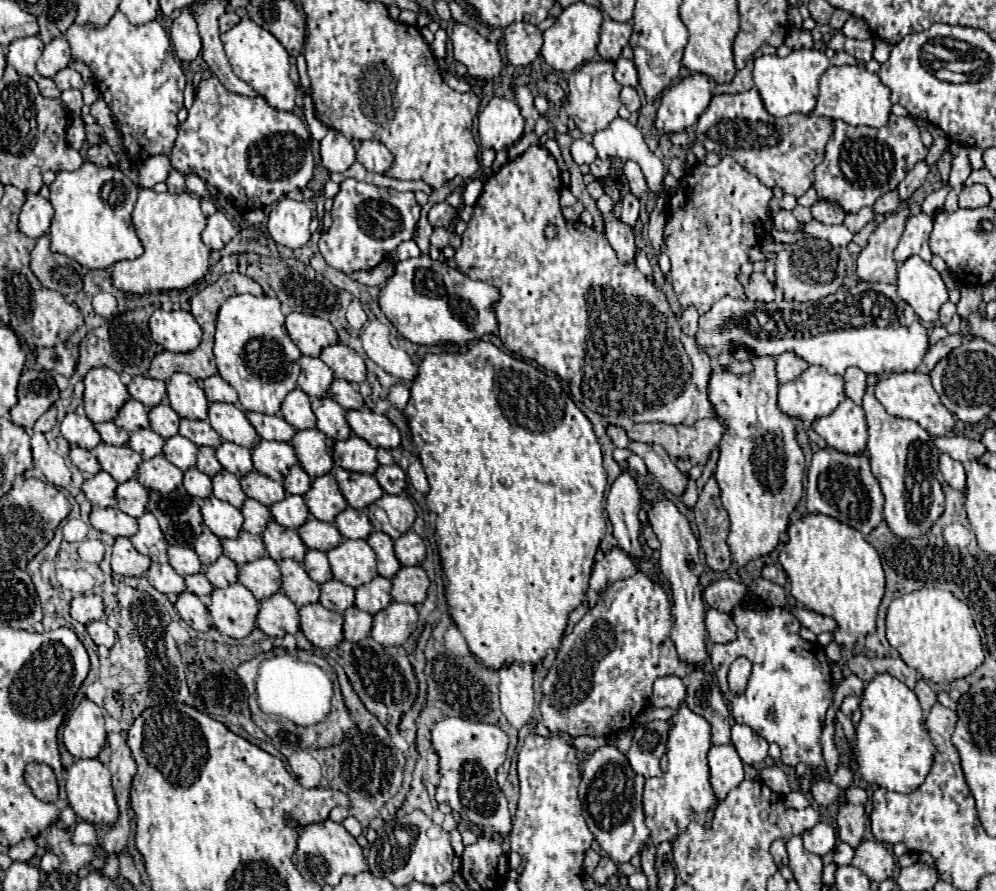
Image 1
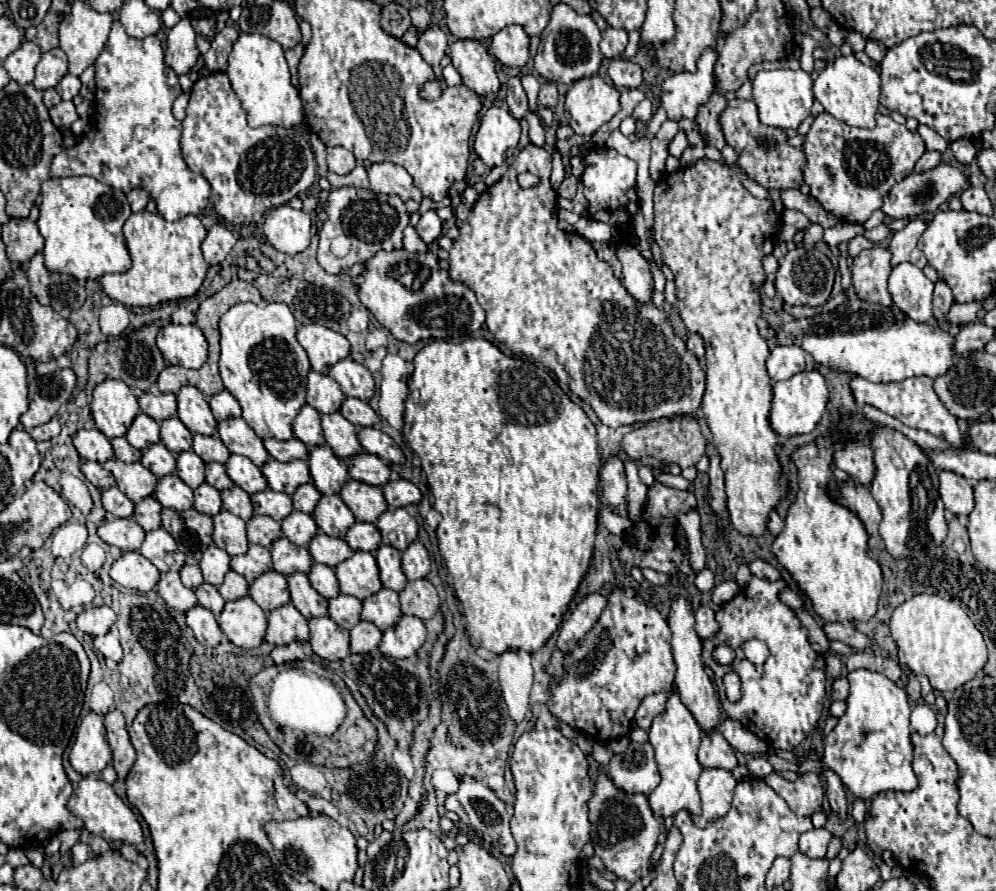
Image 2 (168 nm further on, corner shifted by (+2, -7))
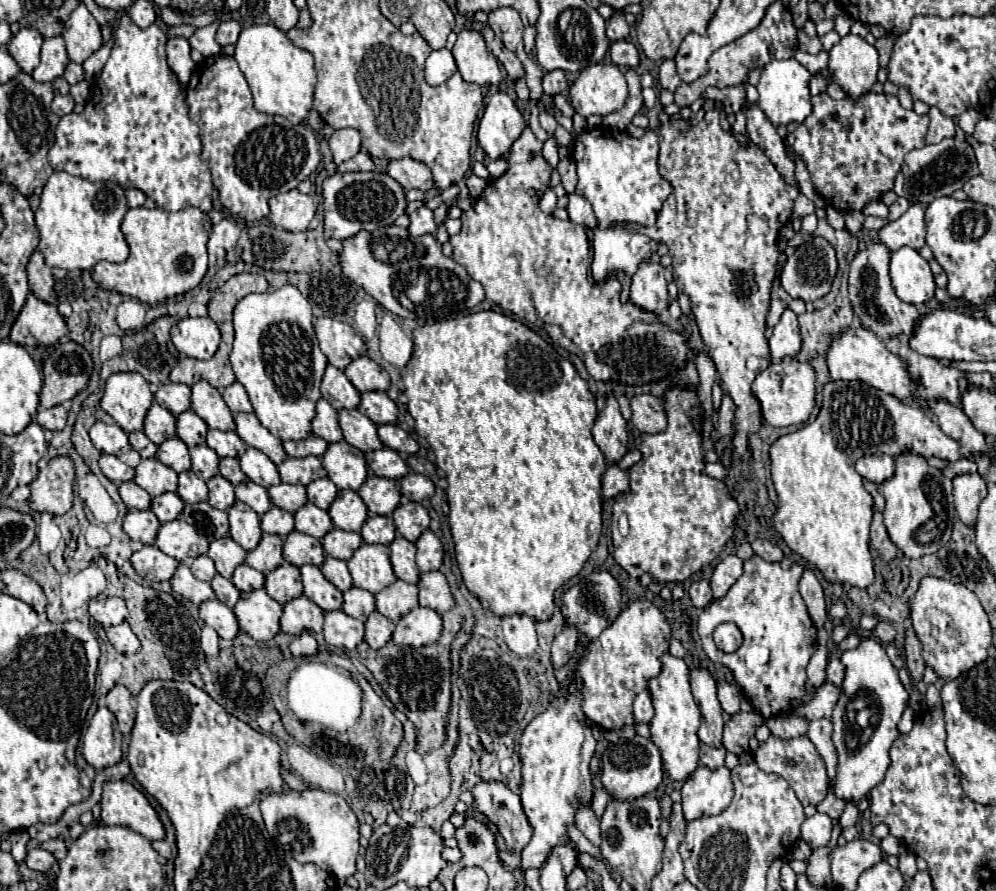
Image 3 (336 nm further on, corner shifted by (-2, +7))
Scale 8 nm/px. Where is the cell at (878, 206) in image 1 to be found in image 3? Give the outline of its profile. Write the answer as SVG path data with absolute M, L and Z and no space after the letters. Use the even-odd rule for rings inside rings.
M961 137L943 139L941 143L925 145L921 149L909 151L905 155L905 163L903 163L901 173L895 179L893 191L899 197L907 197L909 203L929 205L931 201L935 201L939 197L947 197L953 191L961 189L965 185L965 181L969 181L977 173L979 173L977 171L977 159L975 159L971 145Z

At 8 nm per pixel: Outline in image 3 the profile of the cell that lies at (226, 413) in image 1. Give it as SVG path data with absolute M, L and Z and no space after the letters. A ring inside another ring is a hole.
M237 413L235 415L235 431L237 435L245 441L245 445L255 447L259 451L263 451L275 465L281 463L283 459L287 459L287 453L283 451L281 441L277 441L277 437L273 437L257 419L255 413Z

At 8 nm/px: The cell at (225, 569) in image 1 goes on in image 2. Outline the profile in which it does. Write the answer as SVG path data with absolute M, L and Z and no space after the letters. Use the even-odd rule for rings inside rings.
M229 571L225 575L223 585L219 587L219 593L221 593L221 597L225 601L235 601L235 599L241 599L241 597L245 597L249 593L249 583L239 573Z

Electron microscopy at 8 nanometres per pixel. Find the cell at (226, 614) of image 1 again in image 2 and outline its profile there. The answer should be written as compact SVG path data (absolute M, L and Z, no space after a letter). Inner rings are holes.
M243 597L225 605L219 617L219 627L233 645L255 649L265 639L267 615L251 597Z

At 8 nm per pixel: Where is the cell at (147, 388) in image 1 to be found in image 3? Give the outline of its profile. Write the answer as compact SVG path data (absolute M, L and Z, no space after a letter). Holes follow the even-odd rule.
M165 383L155 393L155 401L161 407L169 409L173 415L179 415L189 409L191 405L189 397L191 397L191 389L183 383Z

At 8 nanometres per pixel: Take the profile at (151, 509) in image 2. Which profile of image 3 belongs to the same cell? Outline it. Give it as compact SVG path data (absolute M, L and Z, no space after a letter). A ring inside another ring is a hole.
M161 493L161 495L151 499L151 511L157 515L157 519L161 523L177 519L181 509L183 509L183 505L185 503L177 497L177 493Z

